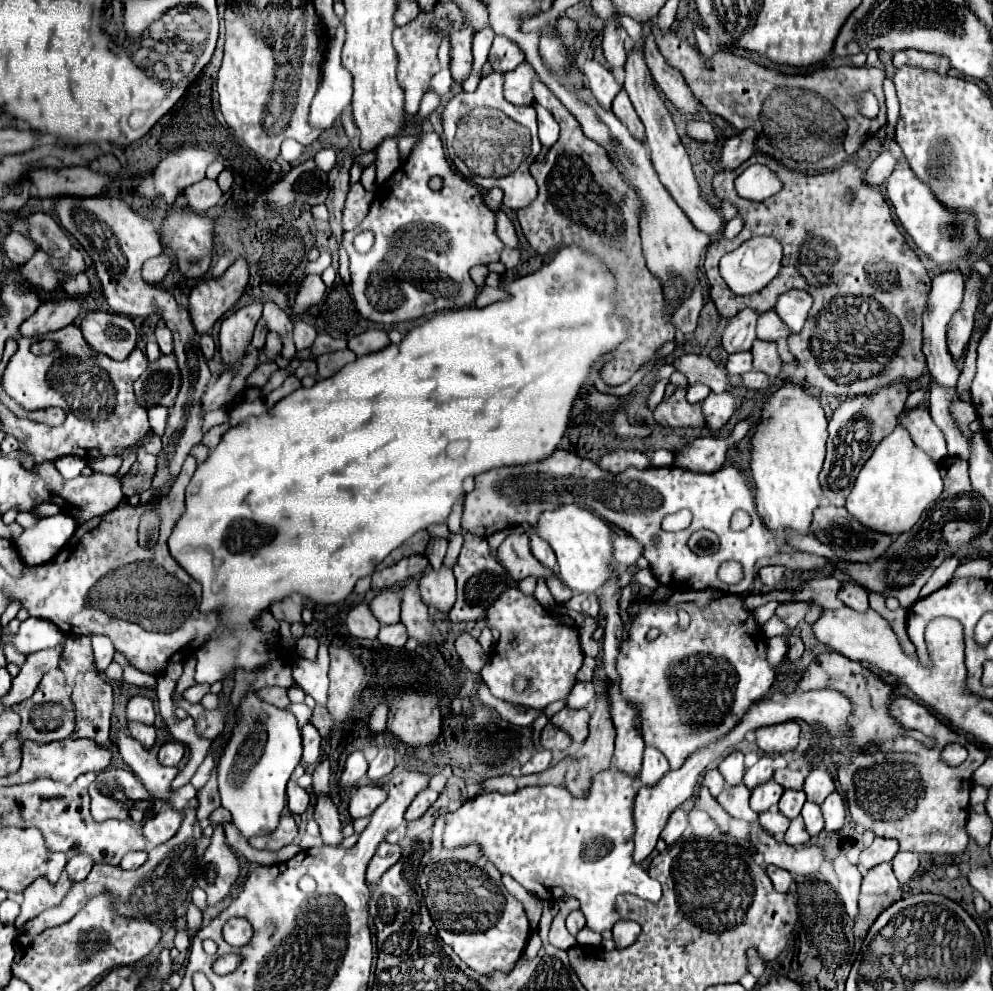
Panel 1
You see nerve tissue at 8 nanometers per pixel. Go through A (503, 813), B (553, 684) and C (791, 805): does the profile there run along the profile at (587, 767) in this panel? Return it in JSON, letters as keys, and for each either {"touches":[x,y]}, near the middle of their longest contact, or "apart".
{"A":{"touches":[559,785]},"B":"apart","C":"apart"}

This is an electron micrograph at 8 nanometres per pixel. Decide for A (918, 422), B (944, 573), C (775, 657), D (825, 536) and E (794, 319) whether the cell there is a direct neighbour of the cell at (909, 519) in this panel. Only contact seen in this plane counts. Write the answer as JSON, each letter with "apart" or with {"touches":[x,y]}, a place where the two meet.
{"A":{"touches":[915,444]},"B":"apart","C":"apart","D":{"touches":[866,525]},"E":"apart"}

